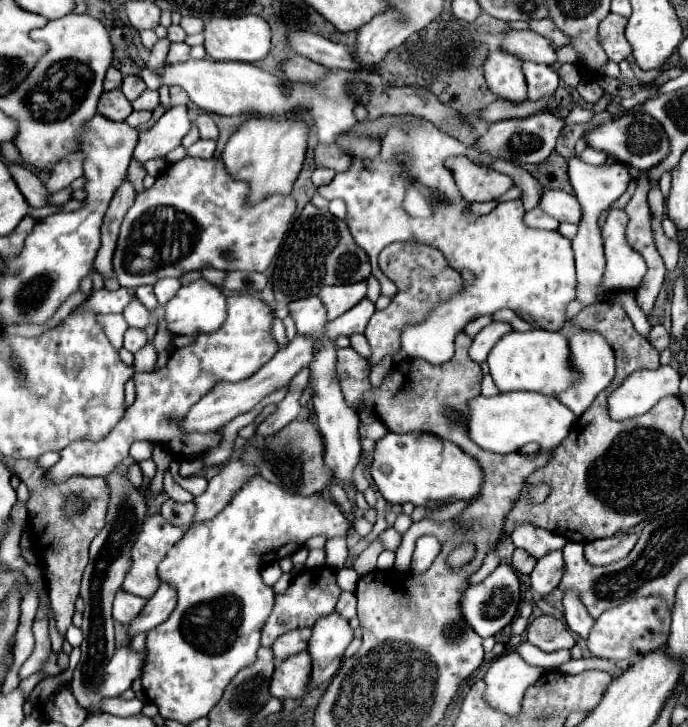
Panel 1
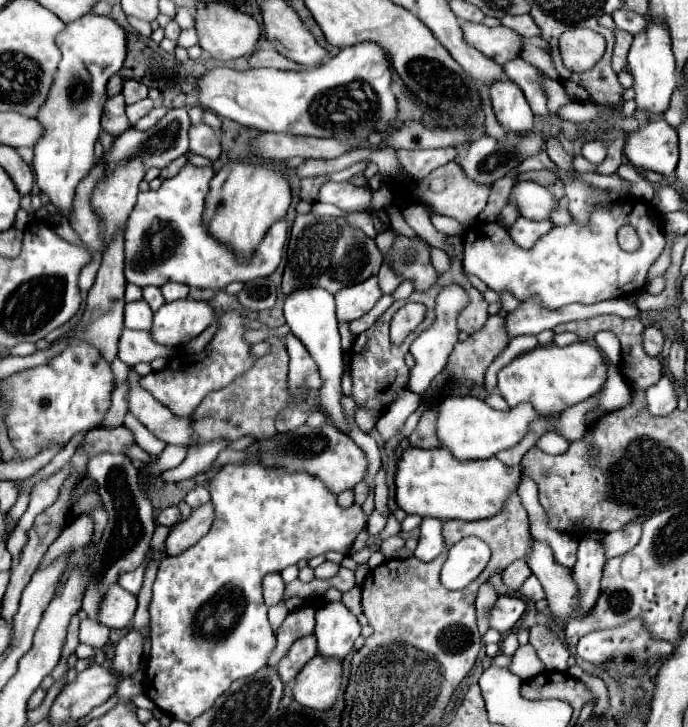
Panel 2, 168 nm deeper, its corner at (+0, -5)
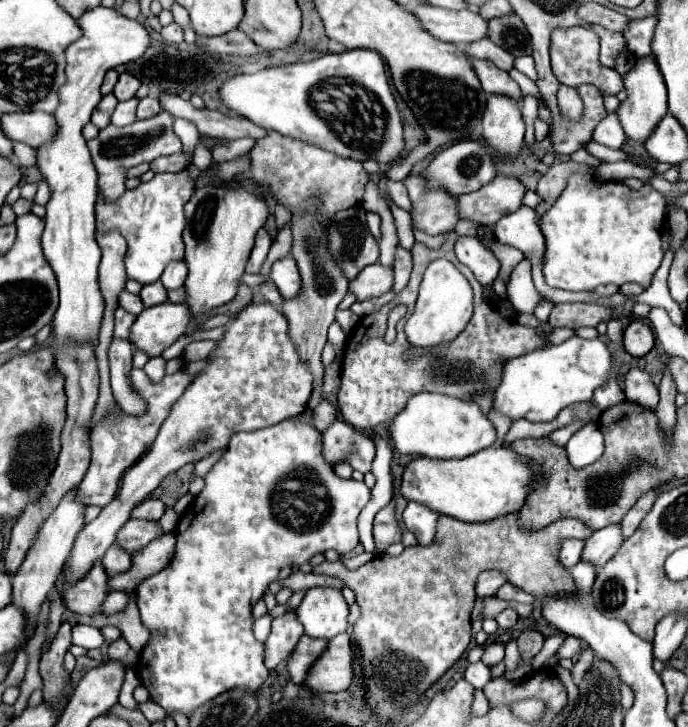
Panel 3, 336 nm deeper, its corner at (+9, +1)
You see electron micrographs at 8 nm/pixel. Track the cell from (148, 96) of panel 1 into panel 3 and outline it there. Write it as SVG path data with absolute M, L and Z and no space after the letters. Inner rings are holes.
M129 98L125 102L119 102L115 112L113 112L113 118L111 118L111 124L115 126L127 126L131 122L135 122L135 108L137 108L137 98Z

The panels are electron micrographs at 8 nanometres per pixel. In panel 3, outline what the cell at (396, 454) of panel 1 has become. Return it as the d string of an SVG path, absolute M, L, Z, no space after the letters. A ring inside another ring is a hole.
M487 448L463 460L431 460L427 456L413 458L401 480L401 496L415 500L463 522L487 522L495 516L519 512L527 494L533 490L533 472L527 458L517 456L511 448Z

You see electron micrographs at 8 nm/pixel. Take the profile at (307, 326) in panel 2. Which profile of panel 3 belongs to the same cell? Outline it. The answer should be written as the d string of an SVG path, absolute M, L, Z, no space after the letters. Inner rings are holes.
M291 256L281 258L273 264L271 268L271 280L275 282L275 286L279 288L283 300L293 300L299 296L301 292L301 276L297 270L297 264Z

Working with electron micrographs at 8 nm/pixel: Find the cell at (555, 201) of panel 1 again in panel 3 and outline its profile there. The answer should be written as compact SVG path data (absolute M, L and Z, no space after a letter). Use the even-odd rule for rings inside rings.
M497 176L485 188L459 196L459 214L479 226L493 226L493 222L523 206L525 192L525 184L517 178Z

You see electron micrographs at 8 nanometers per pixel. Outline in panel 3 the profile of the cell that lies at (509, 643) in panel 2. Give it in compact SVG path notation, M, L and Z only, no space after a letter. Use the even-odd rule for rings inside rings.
M491 642L487 648L485 648L485 654L483 654L483 662L487 666L495 666L503 660L503 654L505 654L505 648L501 642Z

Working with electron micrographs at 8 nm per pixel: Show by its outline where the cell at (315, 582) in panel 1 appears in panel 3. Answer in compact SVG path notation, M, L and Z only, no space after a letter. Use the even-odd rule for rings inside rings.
M295 610L275 618L271 634L265 640L265 666L275 670L275 666L293 652L299 636L303 636L303 624L297 620Z

